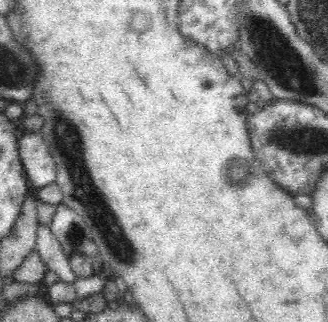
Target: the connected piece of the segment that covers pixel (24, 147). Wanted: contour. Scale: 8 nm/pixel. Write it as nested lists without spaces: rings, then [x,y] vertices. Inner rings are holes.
[[[24,132],[18,139],[18,154],[31,186],[42,188],[55,183],[56,163],[43,136],[35,132]]]

